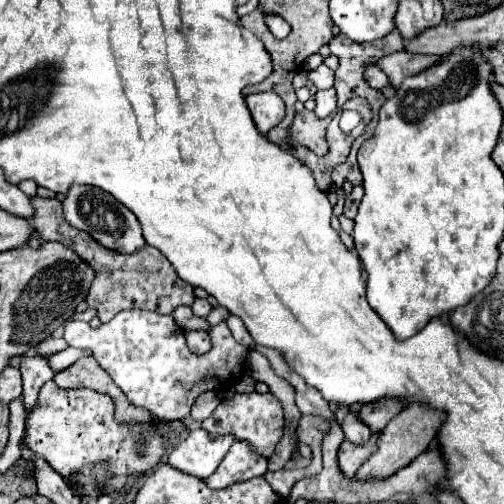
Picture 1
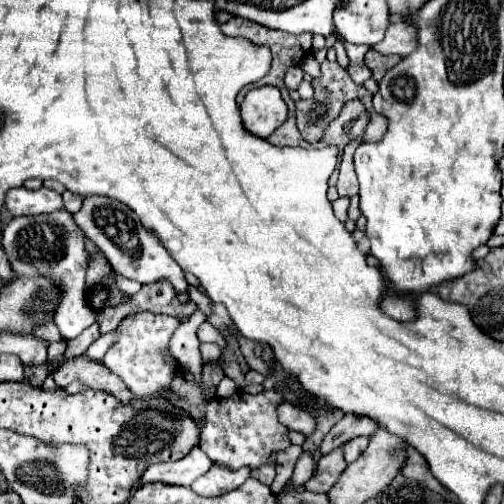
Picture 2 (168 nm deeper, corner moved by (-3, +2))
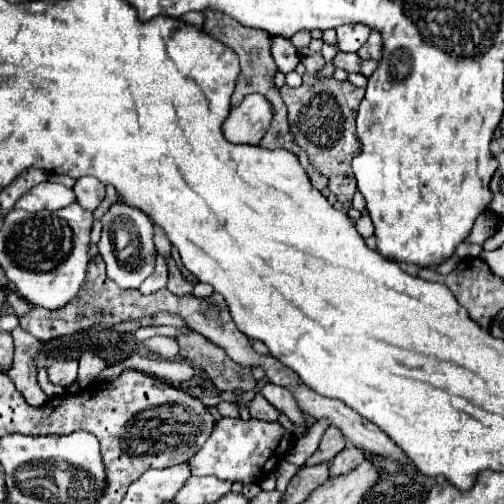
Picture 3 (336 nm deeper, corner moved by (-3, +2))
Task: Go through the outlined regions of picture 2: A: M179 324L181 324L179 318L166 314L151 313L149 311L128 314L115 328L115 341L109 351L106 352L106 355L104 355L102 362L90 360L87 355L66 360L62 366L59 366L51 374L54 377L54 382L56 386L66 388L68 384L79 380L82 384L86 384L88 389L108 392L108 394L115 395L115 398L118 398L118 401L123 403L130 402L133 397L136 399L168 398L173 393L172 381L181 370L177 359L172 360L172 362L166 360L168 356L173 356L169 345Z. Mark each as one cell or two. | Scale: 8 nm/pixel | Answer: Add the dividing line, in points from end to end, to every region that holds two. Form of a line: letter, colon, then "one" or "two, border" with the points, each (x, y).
A: two, border (101, 362), (125, 383), (125, 386), (133, 396)

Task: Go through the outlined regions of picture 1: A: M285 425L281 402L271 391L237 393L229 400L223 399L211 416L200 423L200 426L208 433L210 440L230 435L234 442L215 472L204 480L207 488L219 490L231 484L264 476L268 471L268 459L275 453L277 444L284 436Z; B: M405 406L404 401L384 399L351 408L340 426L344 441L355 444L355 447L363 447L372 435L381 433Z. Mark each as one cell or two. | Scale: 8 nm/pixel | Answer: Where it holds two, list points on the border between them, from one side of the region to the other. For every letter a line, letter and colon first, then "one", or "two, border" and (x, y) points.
A: two, border (234, 441), (245, 442), (255, 454), (267, 459)
B: two, border (357, 408), (355, 418), (372, 434)

